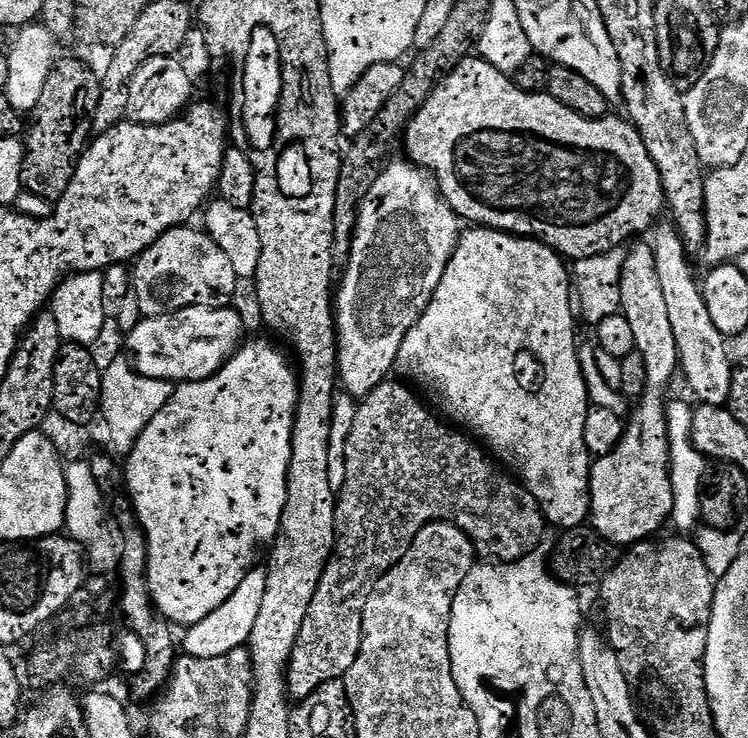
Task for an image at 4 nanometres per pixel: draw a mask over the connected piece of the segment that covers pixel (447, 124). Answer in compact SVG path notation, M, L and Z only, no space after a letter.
M465 58L452 69L451 72L441 76L440 83L417 108L408 127L402 133L402 145L408 151L407 159L416 167L434 174L436 187L440 190L440 197L444 199L452 211L461 221L472 226L494 228L498 232L510 232L514 236L522 236L547 244L561 257L579 258L589 255L593 250L599 249L611 236L620 236L623 232L647 233L656 215L665 211L664 191L660 186L660 179L656 167L650 158L646 146L640 137L640 131L627 119L619 120L615 114L601 116L599 120L587 120L582 114L574 114L574 110L564 108L552 96L539 92L523 92L512 83L505 73L499 72L490 62L479 58Z

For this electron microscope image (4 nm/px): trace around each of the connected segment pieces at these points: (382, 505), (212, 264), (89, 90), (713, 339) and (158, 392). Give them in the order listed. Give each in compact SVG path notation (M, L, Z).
M392 378L359 401L349 437L342 445L345 478L336 498L334 555L322 574L310 610L306 610L306 622L298 630L296 649L288 663L288 695L293 701L305 700L326 682L343 680L350 666L354 666L362 639L366 598L370 598L374 586L410 550L414 538L427 524L447 522L458 526L470 537L477 553L492 562L520 560L541 547L546 521L539 502L519 479L511 480L475 439L467 440L463 435L467 436L445 423L407 383Z
M192 227L172 228L136 257L131 269L132 291L138 296L144 318L190 306L227 308L233 303L232 295L238 285L233 264L204 230Z
M60 58L52 65L52 72L46 78L46 88L30 114L23 141L25 153L20 179L23 191L53 202L66 194L76 173L75 163L93 135L92 116L96 113L99 93L97 73L92 73L82 61Z
M671 222L657 223L650 232L650 243L654 254L654 266L658 270L658 286L666 298L666 311L670 313L670 326L674 330L674 342L678 364L691 388L703 404L725 405L728 401L732 362L726 352L726 338L710 319L706 310L704 293L698 283L698 276L692 273L684 241L676 225Z
M122 356L114 359L101 373L103 388L100 391L100 416L106 424L111 446L121 454L127 456L136 445L142 430L149 425L150 419L162 410L170 395L169 381L148 379L131 365L131 361Z

